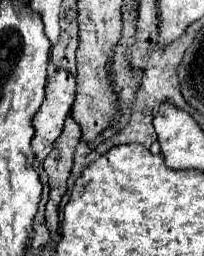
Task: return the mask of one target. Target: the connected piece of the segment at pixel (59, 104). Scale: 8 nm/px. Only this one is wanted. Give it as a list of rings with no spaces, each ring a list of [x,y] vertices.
[[[65,69],[57,71],[55,81],[47,83],[45,87],[45,101],[39,107],[33,125],[35,133],[45,137],[47,141],[55,143],[63,131],[63,121],[71,113],[73,101],[77,93],[77,81]]]

